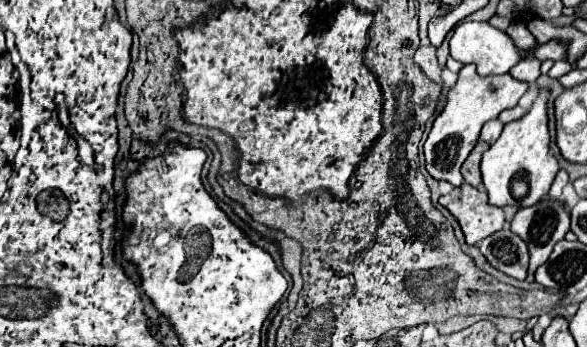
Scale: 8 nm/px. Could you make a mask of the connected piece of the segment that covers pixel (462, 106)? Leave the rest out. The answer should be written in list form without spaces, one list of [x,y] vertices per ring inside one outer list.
[[[467,64],[459,70],[459,80],[447,94],[447,104],[439,112],[439,116],[433,122],[433,128],[425,142],[425,160],[427,160],[427,172],[435,180],[447,180],[453,186],[463,184],[461,178],[461,164],[469,156],[469,152],[475,148],[479,140],[479,132],[485,122],[499,116],[501,110],[517,106],[519,98],[527,92],[529,84],[515,80],[511,74],[501,76],[479,76],[475,70],[475,64]]]

